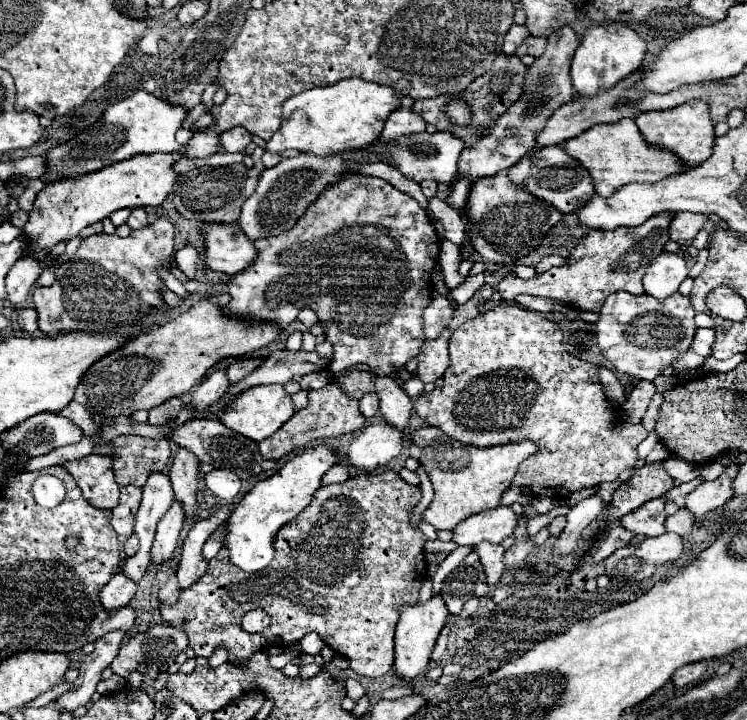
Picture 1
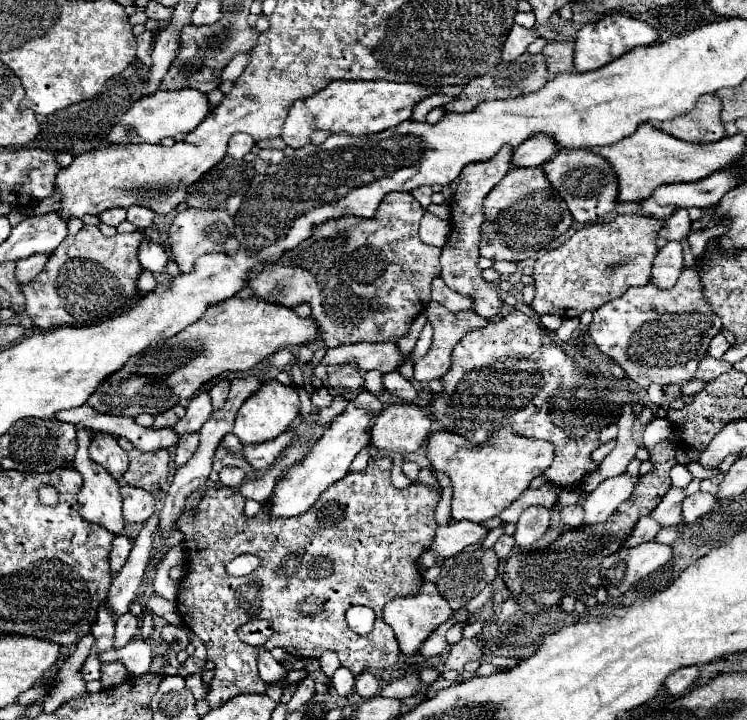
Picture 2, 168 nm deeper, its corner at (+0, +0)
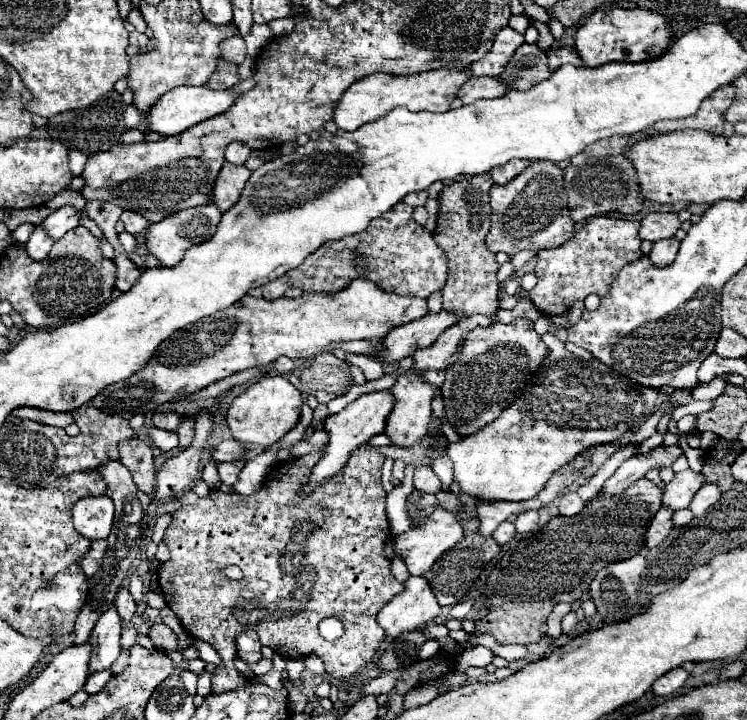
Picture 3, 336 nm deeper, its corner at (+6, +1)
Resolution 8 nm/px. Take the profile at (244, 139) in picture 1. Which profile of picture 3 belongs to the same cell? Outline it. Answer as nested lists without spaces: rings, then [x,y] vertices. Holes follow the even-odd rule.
[[[233,142],[233,144],[229,144],[227,150],[225,150],[225,160],[231,162],[231,164],[241,166],[241,164],[245,164],[245,160],[249,158],[249,154],[251,154],[251,148],[249,148],[249,146],[245,146],[245,144],[241,144],[241,142]]]

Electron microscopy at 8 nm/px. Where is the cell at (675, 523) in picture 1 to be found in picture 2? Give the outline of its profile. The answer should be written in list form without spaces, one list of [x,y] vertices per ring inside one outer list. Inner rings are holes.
[[[698,491],[683,501],[683,521],[693,523],[714,508],[715,497],[707,492]]]

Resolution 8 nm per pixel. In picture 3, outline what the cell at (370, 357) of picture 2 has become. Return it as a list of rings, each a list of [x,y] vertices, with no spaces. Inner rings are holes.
[[[441,310],[399,326],[385,336],[383,352],[377,354],[375,360],[381,364],[395,364],[405,356],[413,356],[417,348],[431,346],[441,332],[445,332],[451,324],[457,324],[461,318],[465,316],[455,316],[455,312]]]

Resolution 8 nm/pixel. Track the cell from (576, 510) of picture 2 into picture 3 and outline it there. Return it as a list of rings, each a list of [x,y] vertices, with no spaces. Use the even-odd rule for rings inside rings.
[[[575,490],[563,494],[561,502],[559,502],[559,514],[561,516],[573,516],[573,514],[579,514],[581,508],[585,506],[585,502],[579,498],[579,494]]]

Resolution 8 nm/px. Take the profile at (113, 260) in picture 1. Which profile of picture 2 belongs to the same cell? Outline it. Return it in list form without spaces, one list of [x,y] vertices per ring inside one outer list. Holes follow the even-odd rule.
[[[85,225],[75,237],[69,235],[63,239],[35,281],[21,285],[27,299],[25,311],[37,327],[55,329],[63,325],[97,325],[131,309],[139,301],[137,279],[143,271],[137,251],[139,245],[149,239],[147,231],[117,233],[109,239],[99,227]]]

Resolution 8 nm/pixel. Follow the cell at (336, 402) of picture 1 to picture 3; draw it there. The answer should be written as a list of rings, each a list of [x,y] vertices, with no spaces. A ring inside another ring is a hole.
[[[225,440],[225,442],[219,442],[211,448],[213,462],[231,462],[237,458],[245,458],[245,452],[237,440]]]

